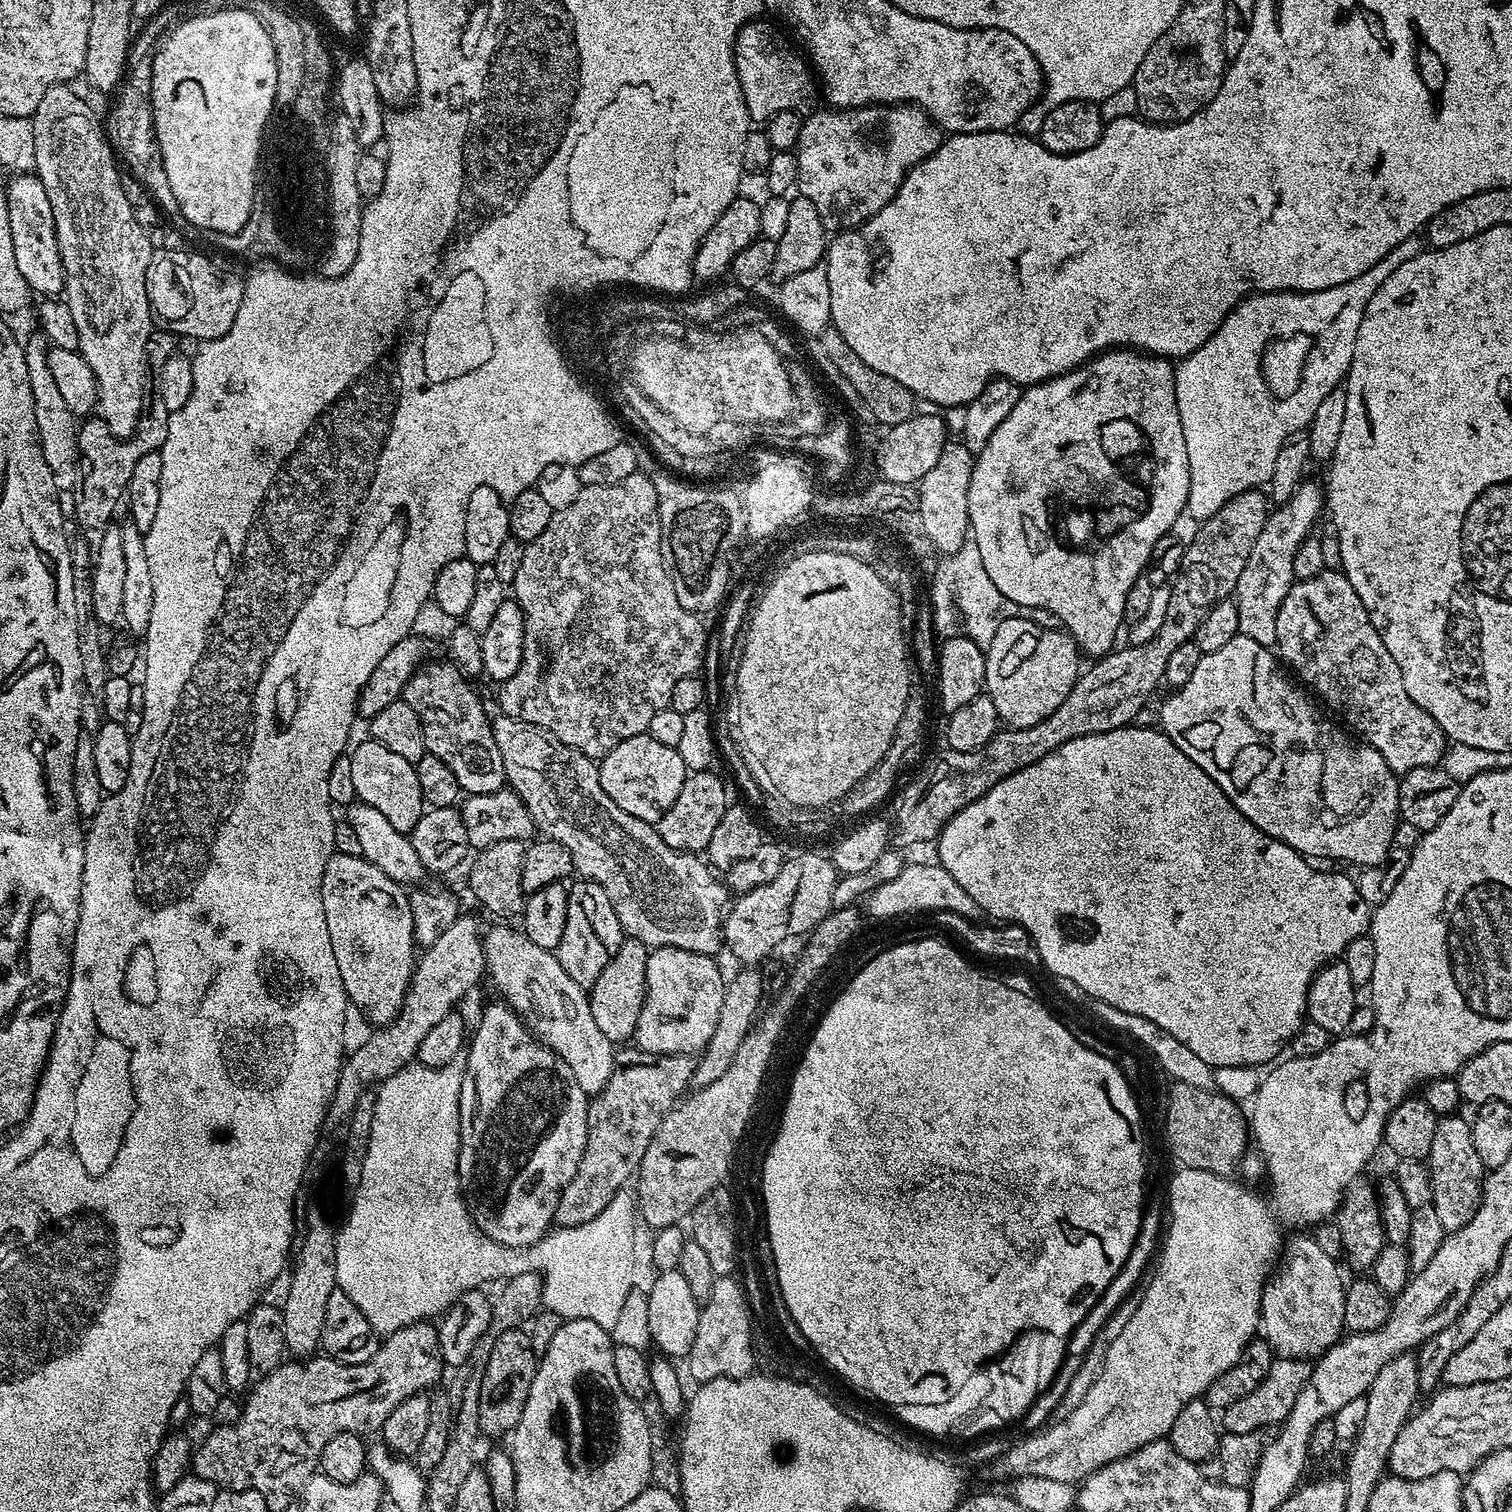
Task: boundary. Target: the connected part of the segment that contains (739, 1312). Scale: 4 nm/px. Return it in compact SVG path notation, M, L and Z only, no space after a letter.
M718 1276L710 1298L703 1301L698 1318L698 1334L694 1346L688 1352L688 1372L696 1382L730 1378L741 1380L754 1368L754 1347L752 1348L754 1317L744 1294L743 1283L732 1276Z

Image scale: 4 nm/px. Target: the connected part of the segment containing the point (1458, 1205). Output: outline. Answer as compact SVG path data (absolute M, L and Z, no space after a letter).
M1460 1114L1441 1116L1434 1126L1434 1142L1426 1157L1430 1186L1432 1187L1432 1208L1442 1221L1445 1233L1462 1230L1480 1205L1480 1195L1484 1193L1486 1169L1474 1150L1472 1125Z

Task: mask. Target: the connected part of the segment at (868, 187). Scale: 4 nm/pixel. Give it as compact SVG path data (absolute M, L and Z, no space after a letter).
M870 104L867 108L839 110L828 106L825 109L825 112L816 110L803 117L802 134L798 134L794 149L798 158L796 188L799 195L814 202L825 229L836 234L865 224L871 216L878 214L878 210L889 204L908 171L940 149L942 130L917 104Z

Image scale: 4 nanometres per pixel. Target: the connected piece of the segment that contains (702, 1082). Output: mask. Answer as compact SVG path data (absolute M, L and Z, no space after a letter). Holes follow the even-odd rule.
M742 968L740 972L727 983L724 989L722 1014L718 1018L718 1026L711 1035L710 1042L697 1059L696 1068L692 1072L691 1085L695 1089L705 1088L716 1082L733 1065L738 1049L745 1040L746 1034L755 1024L759 1013L759 1000L764 992L764 980L756 968ZM758 1010L758 1011L757 1011Z

